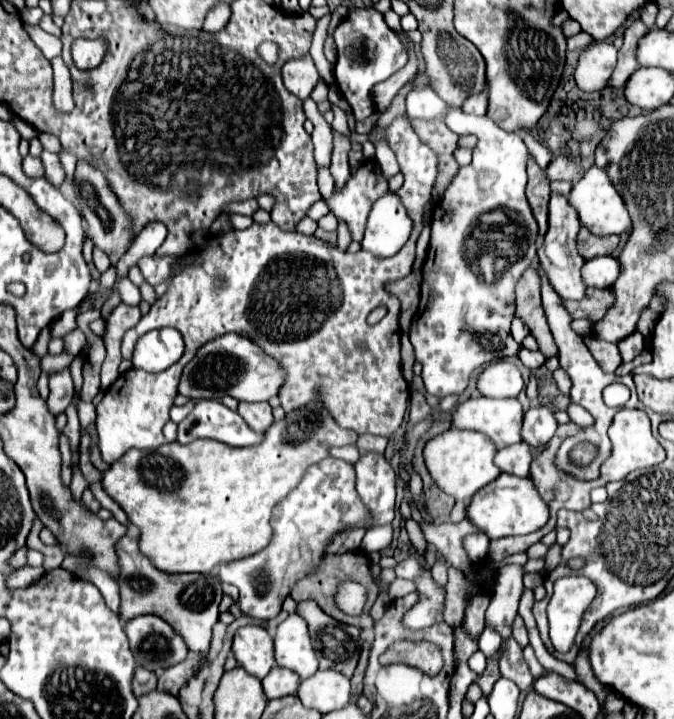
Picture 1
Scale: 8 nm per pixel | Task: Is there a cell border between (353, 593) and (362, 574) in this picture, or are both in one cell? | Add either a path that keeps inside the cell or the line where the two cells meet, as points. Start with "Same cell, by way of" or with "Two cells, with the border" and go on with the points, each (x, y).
Two cells, with the border (365, 609), (368, 592), (360, 582), (344, 581), (338, 585), (334, 595)

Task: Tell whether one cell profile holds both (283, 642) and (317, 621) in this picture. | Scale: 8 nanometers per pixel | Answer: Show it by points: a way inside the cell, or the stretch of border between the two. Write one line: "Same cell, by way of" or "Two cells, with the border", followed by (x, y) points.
Two cells, with the border (296, 612), (308, 623), (312, 645), (319, 659), (319, 670)

